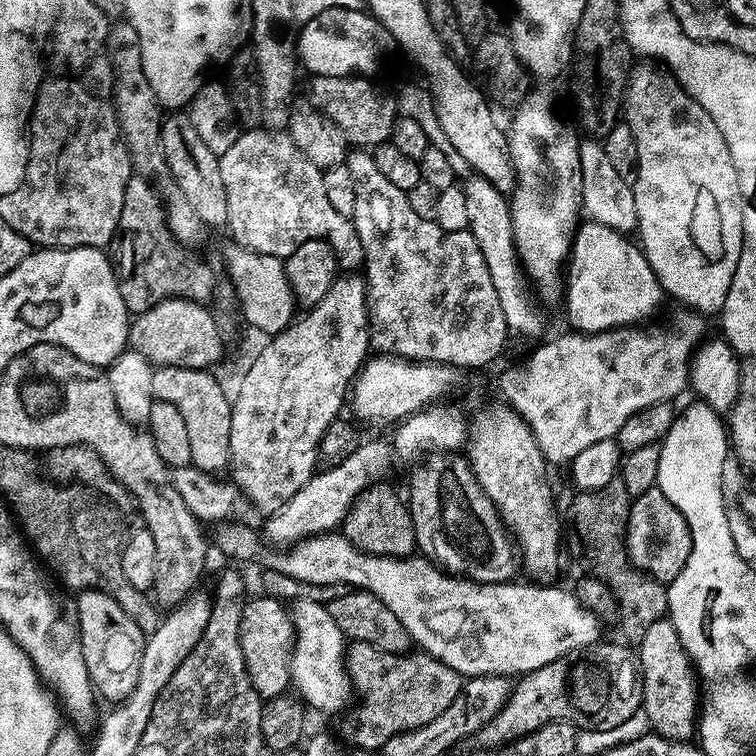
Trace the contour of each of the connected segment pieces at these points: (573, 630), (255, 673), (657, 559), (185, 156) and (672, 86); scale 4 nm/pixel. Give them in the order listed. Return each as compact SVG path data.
M333 530L331 532L323 532L317 536L308 536L305 540L297 540L295 544L287 545L283 550L272 550L272 553L265 558L263 567L280 571L290 578L296 578L300 582L314 583L319 586L325 584L333 584L335 586L347 586L352 590L361 592L369 592L378 597L382 602L386 602L388 609L394 614L394 618L398 618L398 622L402 622L402 626L406 626L406 630L412 636L412 643L417 649L423 650L429 656L433 656L435 660L440 660L446 666L450 666L453 670L460 673L461 677L471 678L474 676L507 676L509 678L519 678L526 672L533 672L542 666L546 666L550 662L554 662L554 658L562 658L568 652L574 650L582 650L591 644L601 643L600 628L602 622L594 614L590 614L590 610L586 610L586 606L582 606L578 602L575 591L564 588L552 588L548 582L527 582L528 584L516 584L517 582L509 582L506 584L479 584L476 580L469 580L459 574L444 571L439 564L428 559L423 554L413 554L403 558L398 556L375 556L369 552L358 550L358 546L354 546L343 534L343 531Z
M265 594L257 595L240 609L240 645L254 690L262 698L271 698L289 691L294 629L289 609L279 599Z
M655 487L631 501L624 545L635 568L640 568L647 576L652 576L659 584L667 586L674 578L678 578L682 566L686 566L692 539L686 518L682 518L678 506L674 506L674 502L670 502L670 498L666 498L666 494Z
M187 115L172 116L163 121L160 133L160 145L164 147L164 163L167 171L172 171L172 180L176 183L179 195L198 214L201 225L225 225L226 216L226 186L222 186L220 173L220 158L215 156L202 142L198 130L194 130L191 119Z
M652 62L641 64L644 65L640 69L637 67L631 73L626 93L626 123L634 130L634 138L638 142L638 162L636 163L636 174L632 184L634 206L638 206L638 222L636 223L638 243L643 248L644 256L650 262L660 287L664 289L669 297L673 296L680 303L680 306L697 314L709 314L708 312L716 314L724 307L726 294L730 290L730 282L734 278L734 270L738 266L738 258L742 254L742 246L744 245L742 206L745 202L738 182L738 170L734 166L730 146L726 146L726 138L719 126L716 125L715 118L687 91L680 80L667 67L657 66Z

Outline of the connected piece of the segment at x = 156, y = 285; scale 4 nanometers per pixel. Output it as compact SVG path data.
M133 174L126 182L120 227L114 240L114 267L121 281L120 293L129 310L143 310L158 300L195 300L208 302L212 296L212 272L195 256L187 244L181 244L168 229L165 201L160 201L151 179Z

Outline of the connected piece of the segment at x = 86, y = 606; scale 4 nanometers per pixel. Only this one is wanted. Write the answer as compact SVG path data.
M87 590L75 597L76 621L80 627L82 658L86 658L86 670L92 679L92 687L108 702L125 700L138 682L138 666L142 662L142 650L146 633L118 606L114 598L105 592Z

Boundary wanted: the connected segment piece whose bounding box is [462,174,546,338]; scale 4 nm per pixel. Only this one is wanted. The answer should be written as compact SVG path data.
M477 174L469 175L463 181L462 187L468 217L467 231L482 251L482 258L485 259L490 272L490 280L498 293L498 302L502 307L503 317L506 318L509 335L514 338L536 338L543 332L546 322L541 308L526 287L528 280L519 261L512 224L514 214L511 206L508 206L507 195L500 192L488 179Z

